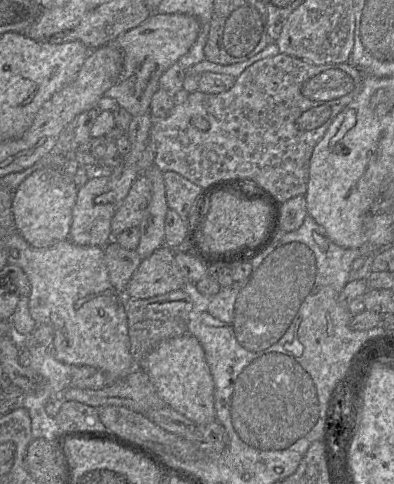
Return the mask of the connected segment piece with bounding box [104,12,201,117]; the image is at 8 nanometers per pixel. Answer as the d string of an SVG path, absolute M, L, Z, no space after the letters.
M153 12L142 24L119 35L112 43L122 52L122 69L104 96L116 100L132 117L149 112L152 97L159 89L161 75L189 51L200 29L200 23L193 16Z

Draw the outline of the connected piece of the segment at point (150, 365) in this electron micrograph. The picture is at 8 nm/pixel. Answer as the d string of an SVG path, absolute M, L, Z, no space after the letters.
M186 333L163 341L141 361L140 368L149 376L159 397L167 406L196 425L216 421L215 384L204 349L196 337Z

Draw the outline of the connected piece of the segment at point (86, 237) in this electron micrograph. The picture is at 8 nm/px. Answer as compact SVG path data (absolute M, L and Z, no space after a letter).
M108 172L92 173L89 180L78 189L76 202L72 211L72 223L70 227L69 240L83 247L105 247L111 240L111 222L117 210L113 203L96 204L94 199L108 192Z

